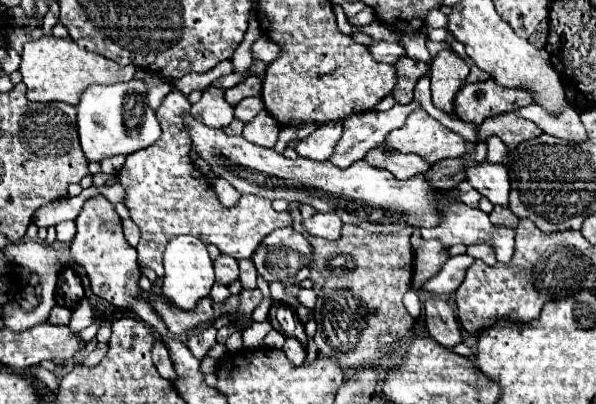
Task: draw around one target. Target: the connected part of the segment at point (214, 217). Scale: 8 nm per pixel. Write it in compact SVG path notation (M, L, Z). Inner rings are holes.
M179 90L167 94L155 112L163 130L161 138L149 148L127 156L127 162L117 176L117 182L125 188L123 204L141 230L141 240L137 244L139 266L155 270L159 278L163 276L163 246L175 236L197 236L203 244L215 244L221 254L241 260L251 258L257 244L261 244L269 232L291 226L289 212L275 212L271 202L261 196L245 194L237 208L221 208L209 180L203 174L197 174L197 168L189 158L193 144L183 122L183 114L187 114L189 108L189 100Z

